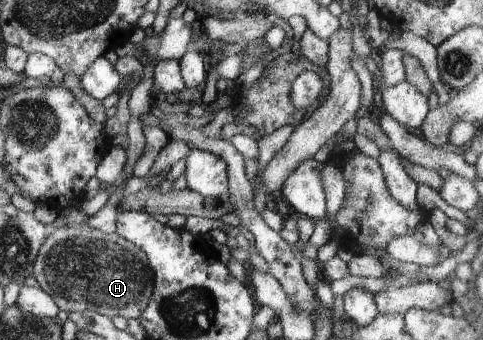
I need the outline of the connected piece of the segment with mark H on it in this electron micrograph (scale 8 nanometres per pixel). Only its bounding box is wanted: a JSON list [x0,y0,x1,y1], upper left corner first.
[32,224,154,320]

